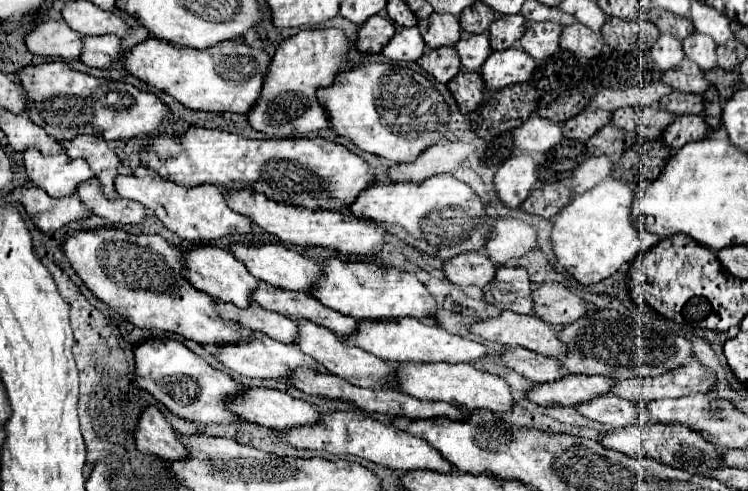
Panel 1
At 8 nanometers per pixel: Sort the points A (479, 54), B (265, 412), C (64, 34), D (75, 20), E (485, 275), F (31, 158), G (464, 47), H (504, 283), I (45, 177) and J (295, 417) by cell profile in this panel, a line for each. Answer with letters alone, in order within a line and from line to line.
A G
B J
C
D
E
F I
H

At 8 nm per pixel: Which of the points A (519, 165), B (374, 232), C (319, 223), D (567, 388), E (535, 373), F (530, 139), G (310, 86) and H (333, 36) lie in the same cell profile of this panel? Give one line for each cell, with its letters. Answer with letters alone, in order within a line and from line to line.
A
B C
D
E
F
G H

